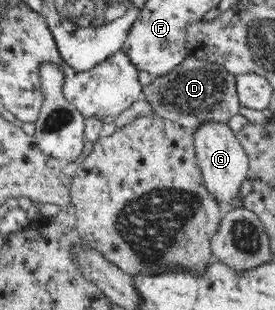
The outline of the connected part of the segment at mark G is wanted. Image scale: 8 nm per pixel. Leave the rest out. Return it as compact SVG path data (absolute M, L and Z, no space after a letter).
M206 123L193 132L193 143L202 182L208 193L224 211L240 207L242 199L240 185L247 178L249 159L235 133L227 123Z

